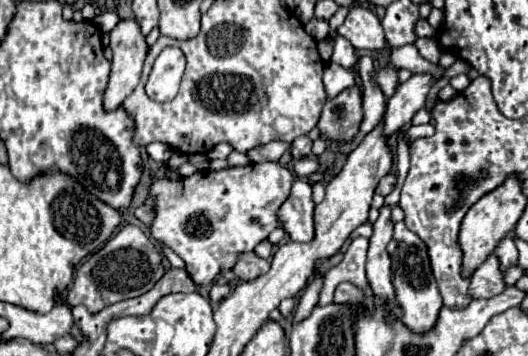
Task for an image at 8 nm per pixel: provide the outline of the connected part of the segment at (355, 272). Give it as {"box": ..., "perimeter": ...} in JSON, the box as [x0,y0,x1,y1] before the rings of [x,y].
{"box":[320,237,374,313],"perimeter":[[[356,237],[348,251],[344,253],[344,259],[334,265],[326,277],[324,277],[324,287],[320,293],[320,305],[328,305],[334,297],[334,289],[342,281],[350,281],[364,293],[364,303],[370,313],[374,313],[374,293],[368,287],[366,273],[364,273],[364,263],[366,263],[366,249],[368,249],[368,237]]]}

